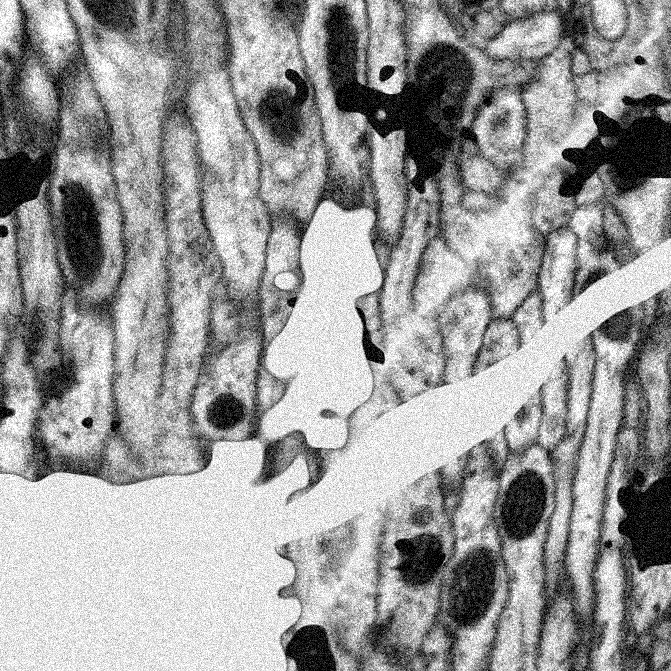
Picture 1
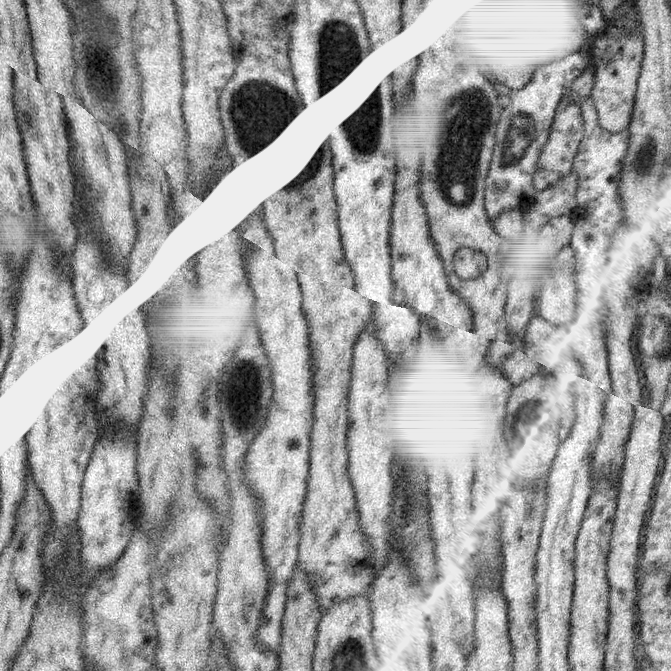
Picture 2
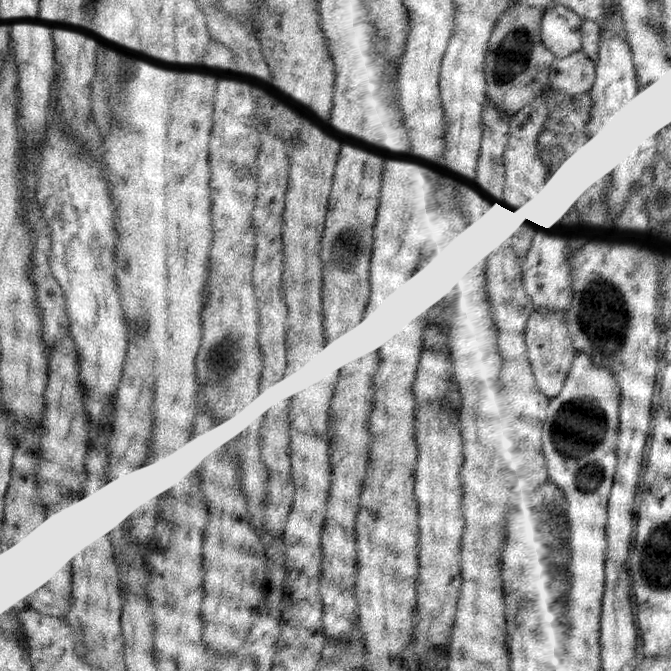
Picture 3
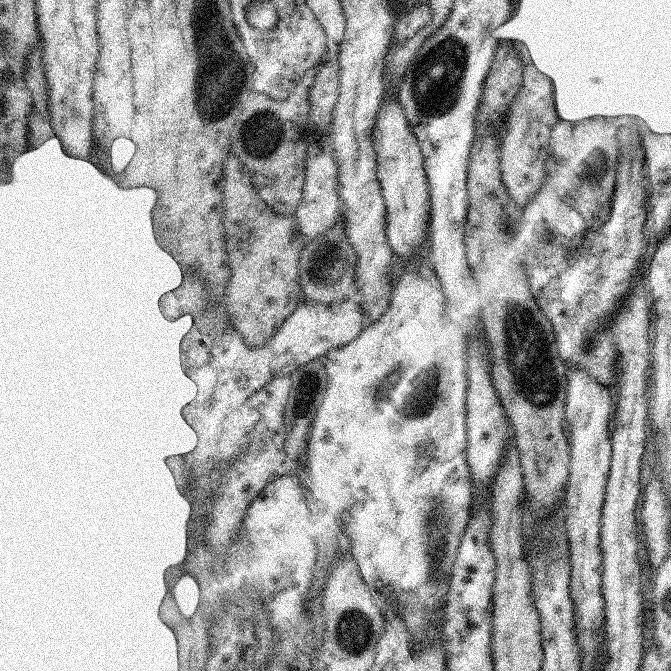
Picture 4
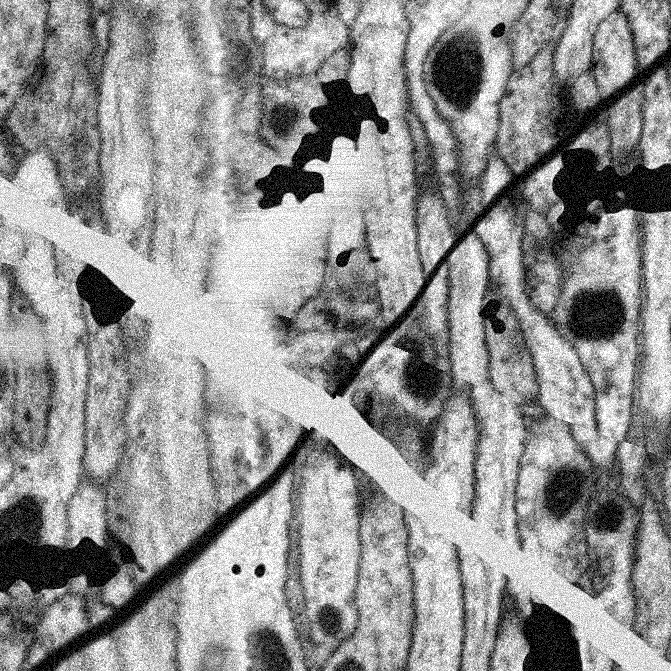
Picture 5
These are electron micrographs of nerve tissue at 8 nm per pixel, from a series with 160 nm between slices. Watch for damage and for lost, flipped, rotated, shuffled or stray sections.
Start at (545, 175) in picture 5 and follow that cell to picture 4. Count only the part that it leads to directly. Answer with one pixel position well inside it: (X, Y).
(588, 126)

